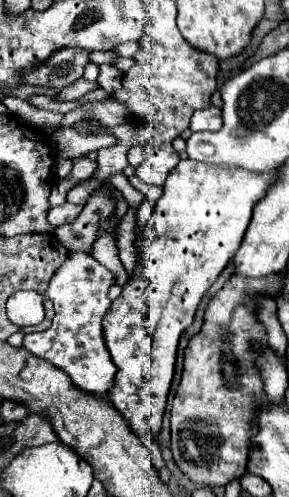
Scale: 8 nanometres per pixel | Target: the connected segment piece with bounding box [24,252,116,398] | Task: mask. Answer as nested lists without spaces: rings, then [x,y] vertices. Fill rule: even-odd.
[[[70,252],[52,276],[44,294],[54,306],[56,316],[52,326],[44,332],[30,332],[24,336],[24,348],[28,352],[62,368],[78,388],[100,398],[108,394],[116,374],[116,366],[110,360],[102,334],[102,318],[110,308],[108,288],[112,284],[112,272],[108,272],[98,260],[86,252]]]

